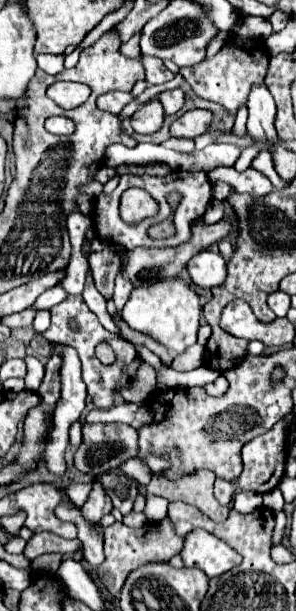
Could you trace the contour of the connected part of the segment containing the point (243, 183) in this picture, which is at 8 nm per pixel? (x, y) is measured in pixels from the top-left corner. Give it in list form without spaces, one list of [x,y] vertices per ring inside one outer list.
[[[216,167],[208,173],[211,183],[215,181],[228,181],[234,191],[238,193],[254,193],[254,195],[266,195],[272,191],[272,183],[266,175],[260,171],[248,167],[246,171],[238,173],[234,167]]]

